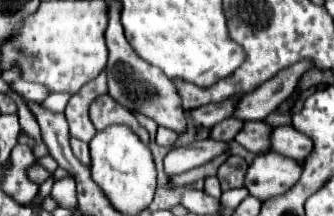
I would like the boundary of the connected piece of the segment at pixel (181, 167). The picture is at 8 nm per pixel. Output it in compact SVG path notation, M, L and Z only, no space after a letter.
M206 138L206 140L200 140L200 142L192 142L192 146L172 148L164 158L164 172L168 176L188 172L196 166L210 162L212 158L220 156L222 152L226 152L226 146L228 146L226 142L216 142L216 140Z

